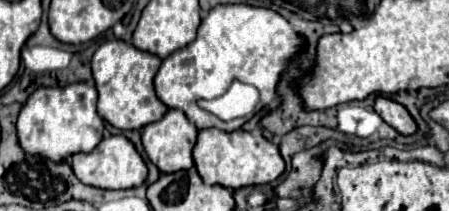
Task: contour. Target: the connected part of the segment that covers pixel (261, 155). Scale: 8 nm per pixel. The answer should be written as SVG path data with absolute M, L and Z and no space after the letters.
M201 130L195 150L193 150L193 160L199 176L207 184L219 184L231 190L243 188L243 186L263 186L273 180L277 180L285 172L285 160L279 154L279 148L259 136L259 140L245 132L245 130L235 130L235 132L221 132L221 130Z

